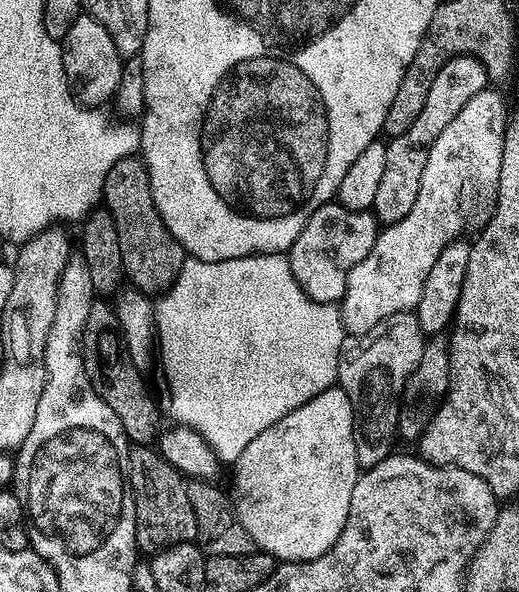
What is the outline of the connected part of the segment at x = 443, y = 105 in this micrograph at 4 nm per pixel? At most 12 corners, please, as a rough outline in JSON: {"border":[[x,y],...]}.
{"border":[[475,57],[438,70],[427,102],[386,143],[371,209],[407,218],[435,138],[490,83]]}

